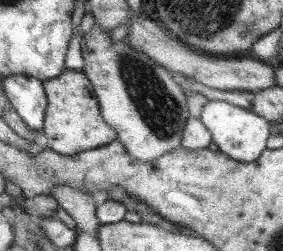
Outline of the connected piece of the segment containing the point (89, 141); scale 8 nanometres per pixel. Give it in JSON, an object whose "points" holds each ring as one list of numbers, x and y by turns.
{"points":[[66,69,66,72,41,83,48,97,42,132,50,150,62,155,77,155,90,149,104,147,117,138,117,133,110,129,101,114,98,114,97,99,90,94,91,81,85,74,80,74,80,70]]}

